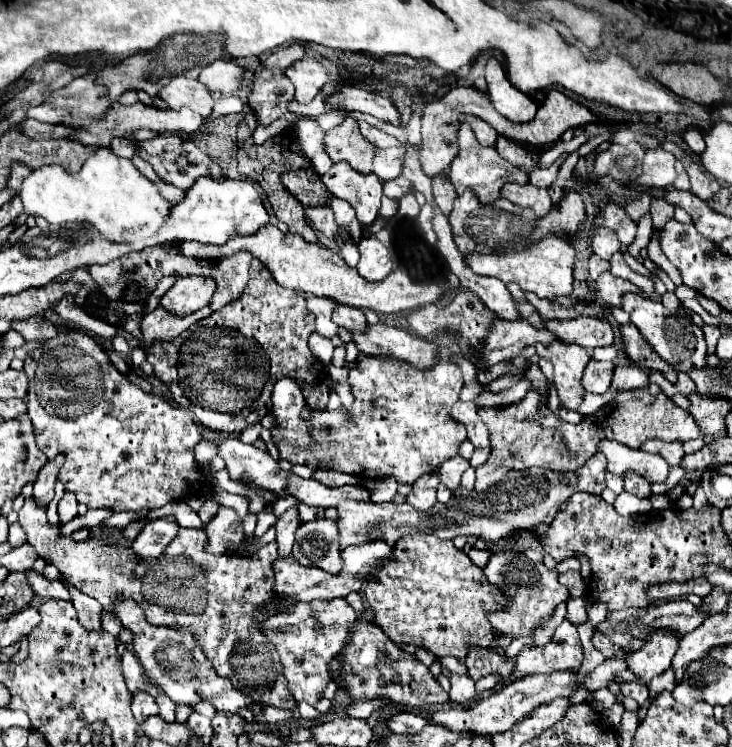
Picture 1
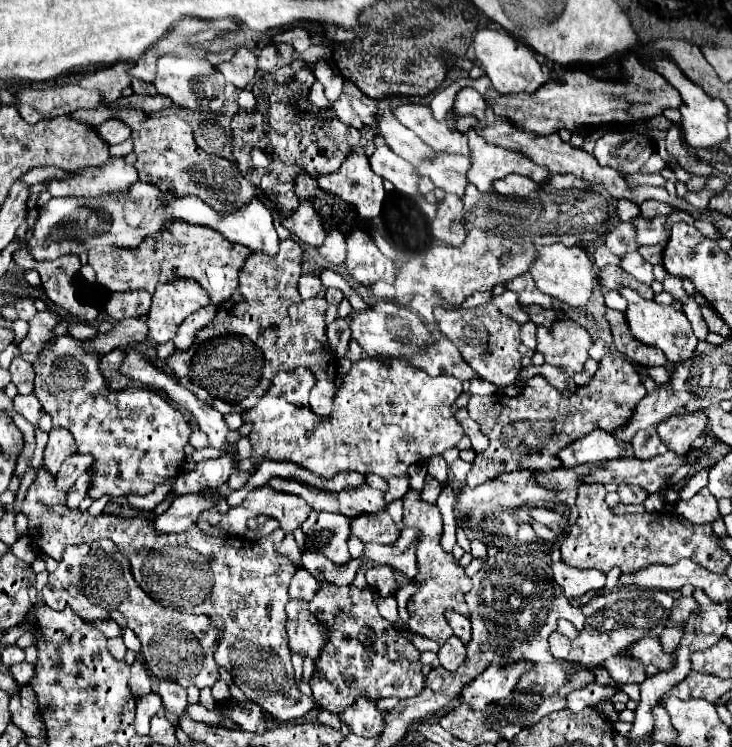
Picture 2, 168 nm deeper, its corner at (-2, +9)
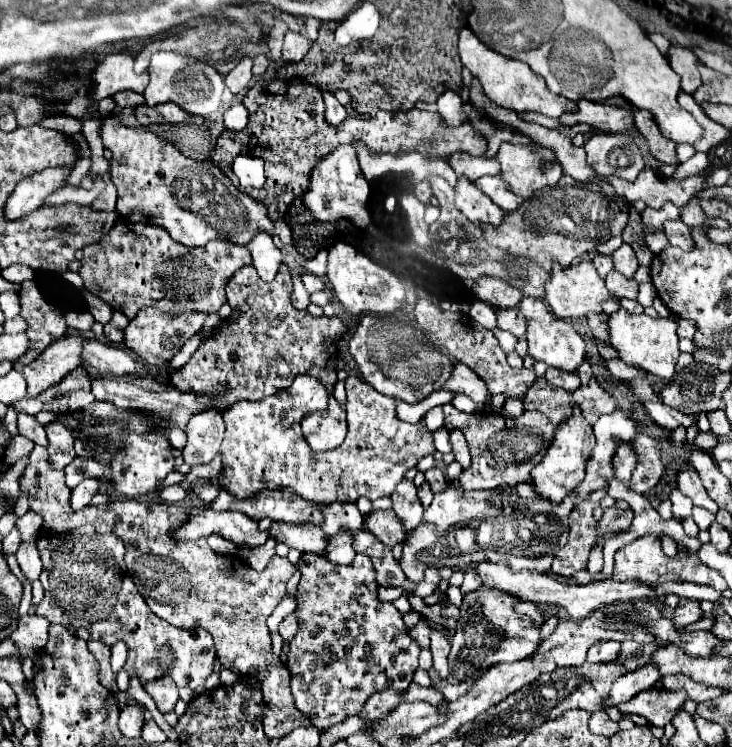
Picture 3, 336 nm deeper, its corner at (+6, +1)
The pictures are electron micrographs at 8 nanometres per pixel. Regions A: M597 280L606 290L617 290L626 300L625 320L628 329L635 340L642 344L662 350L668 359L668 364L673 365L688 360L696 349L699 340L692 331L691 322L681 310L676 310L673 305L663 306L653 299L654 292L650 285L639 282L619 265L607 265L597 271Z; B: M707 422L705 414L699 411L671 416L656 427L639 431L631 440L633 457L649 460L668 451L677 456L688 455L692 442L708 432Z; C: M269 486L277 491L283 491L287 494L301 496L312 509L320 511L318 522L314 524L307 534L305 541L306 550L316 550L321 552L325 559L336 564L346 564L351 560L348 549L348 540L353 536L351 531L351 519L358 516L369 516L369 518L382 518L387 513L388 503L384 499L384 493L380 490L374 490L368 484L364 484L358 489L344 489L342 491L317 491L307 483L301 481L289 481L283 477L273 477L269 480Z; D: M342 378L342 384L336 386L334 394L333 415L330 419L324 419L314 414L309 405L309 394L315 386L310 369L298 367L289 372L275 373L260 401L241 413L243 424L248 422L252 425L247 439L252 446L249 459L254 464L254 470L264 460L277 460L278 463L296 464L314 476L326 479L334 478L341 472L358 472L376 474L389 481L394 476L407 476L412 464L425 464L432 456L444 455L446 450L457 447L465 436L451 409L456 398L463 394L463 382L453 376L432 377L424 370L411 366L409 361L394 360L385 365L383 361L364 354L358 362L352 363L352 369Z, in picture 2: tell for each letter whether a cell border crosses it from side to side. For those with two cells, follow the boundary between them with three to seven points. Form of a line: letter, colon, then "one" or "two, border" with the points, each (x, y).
A: two, border (617, 290), (622, 286), (630, 287), (640, 295), (652, 299)
B: two, border (656, 427), (654, 430), (656, 435), (668, 450)
C: two, border (320, 511), (335, 512), (345, 515), (350, 519)
D: one

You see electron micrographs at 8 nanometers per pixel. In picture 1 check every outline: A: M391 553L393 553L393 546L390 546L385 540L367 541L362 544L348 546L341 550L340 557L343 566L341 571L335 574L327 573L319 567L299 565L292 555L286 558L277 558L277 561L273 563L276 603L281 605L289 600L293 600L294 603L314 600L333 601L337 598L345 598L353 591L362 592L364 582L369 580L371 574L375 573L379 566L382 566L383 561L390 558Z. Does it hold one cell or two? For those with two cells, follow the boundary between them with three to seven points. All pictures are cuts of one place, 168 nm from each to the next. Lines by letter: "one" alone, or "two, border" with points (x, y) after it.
A: one

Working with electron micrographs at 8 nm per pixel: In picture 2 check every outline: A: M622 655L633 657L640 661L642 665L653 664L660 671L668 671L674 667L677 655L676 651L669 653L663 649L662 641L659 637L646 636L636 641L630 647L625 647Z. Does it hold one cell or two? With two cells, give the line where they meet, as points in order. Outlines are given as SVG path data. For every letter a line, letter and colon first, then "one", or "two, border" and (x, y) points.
A: one

